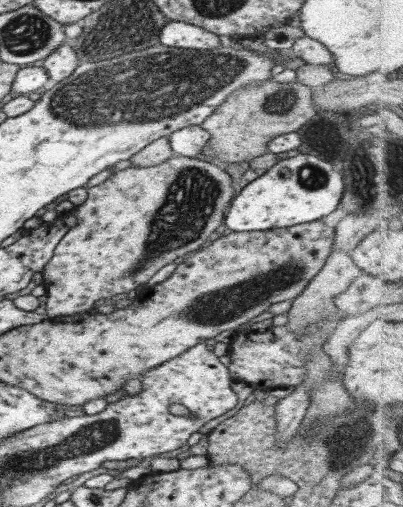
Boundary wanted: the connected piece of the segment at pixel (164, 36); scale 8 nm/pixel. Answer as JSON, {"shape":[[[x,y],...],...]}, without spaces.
{"shape":[[[169,21],[158,33],[159,43],[166,47],[184,49],[212,49],[220,43],[220,38],[212,32],[188,23]]]}

